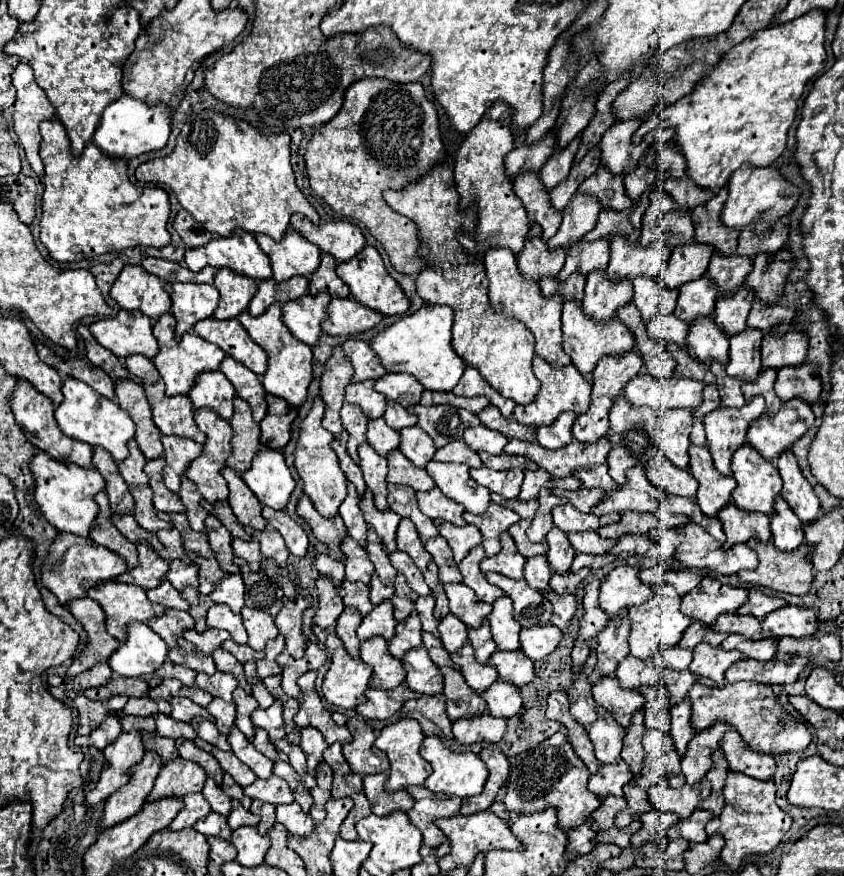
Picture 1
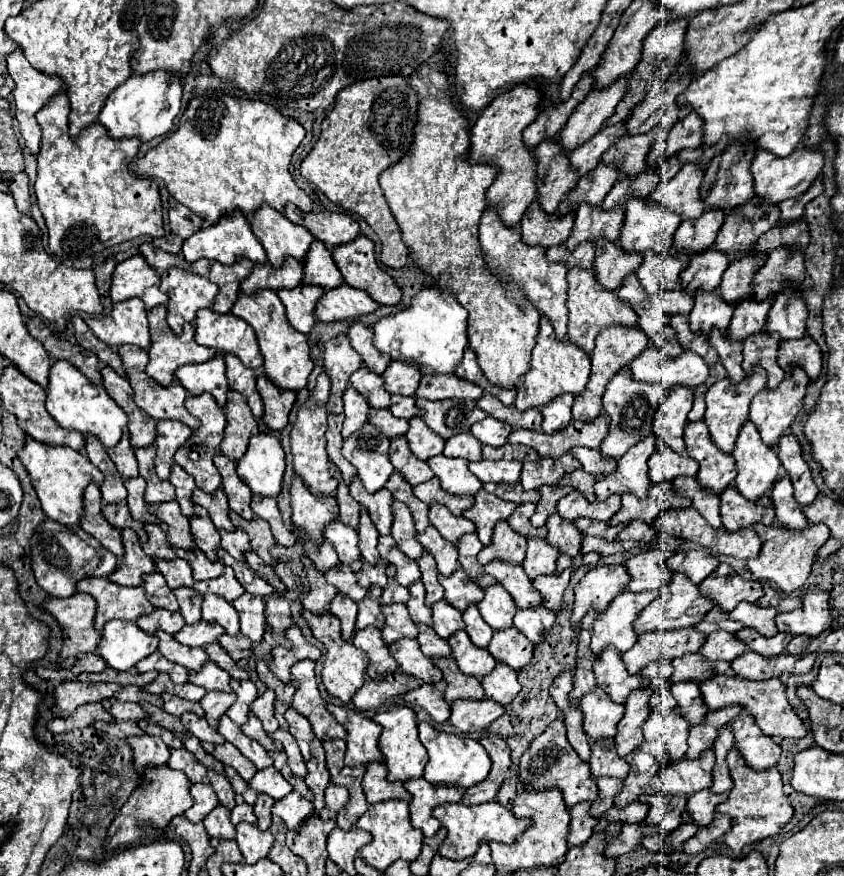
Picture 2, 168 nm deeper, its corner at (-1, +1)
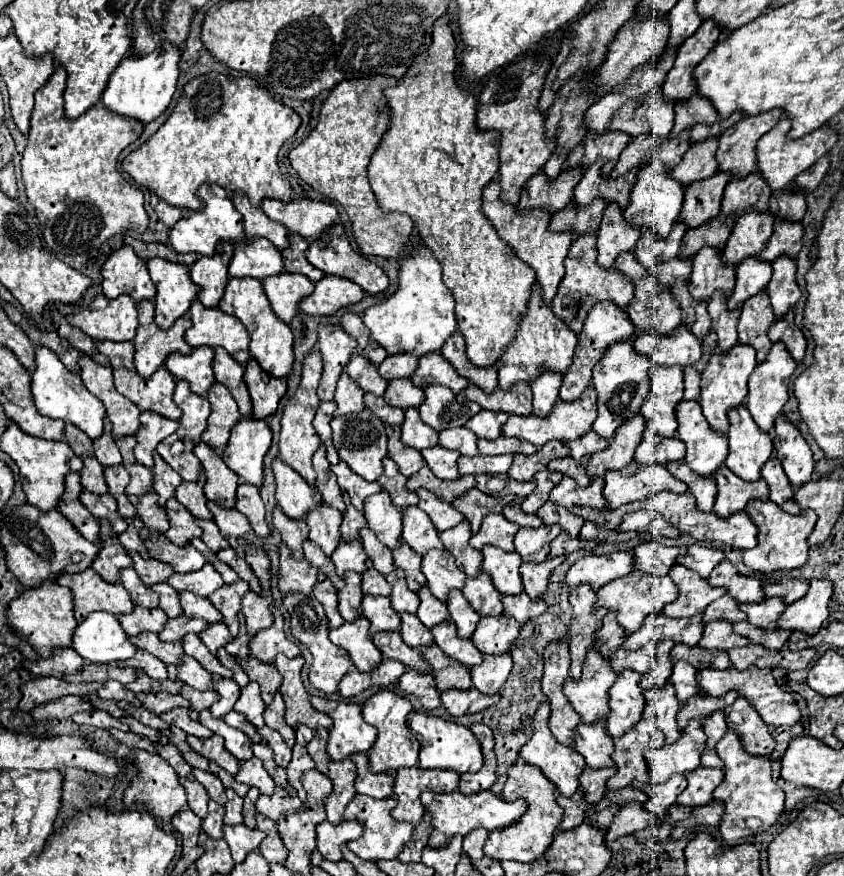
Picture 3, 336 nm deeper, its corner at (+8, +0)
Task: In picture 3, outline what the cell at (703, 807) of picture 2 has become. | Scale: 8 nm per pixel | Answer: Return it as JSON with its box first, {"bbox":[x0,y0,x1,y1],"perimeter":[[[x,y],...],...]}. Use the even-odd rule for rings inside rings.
{"bbox":[678,766,724,808],"perimeter":[[[704,766],[686,774],[688,786],[678,796],[678,804],[690,806],[690,808],[704,806],[706,802],[712,800],[712,792],[722,782],[722,778],[724,778],[722,770],[712,770],[712,768],[704,768]]]}

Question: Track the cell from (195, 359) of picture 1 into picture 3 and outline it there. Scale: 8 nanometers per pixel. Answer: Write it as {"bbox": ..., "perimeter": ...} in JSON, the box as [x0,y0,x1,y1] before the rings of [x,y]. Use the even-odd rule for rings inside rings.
{"bbox":[134,300,194,378],"perimeter":[[[144,300],[138,304],[138,330],[134,348],[134,366],[136,372],[142,378],[150,378],[170,356],[170,352],[180,352],[180,354],[190,354],[194,348],[186,344],[184,332],[192,326],[190,318],[178,318],[170,330],[160,330],[154,322],[154,302]]]}

